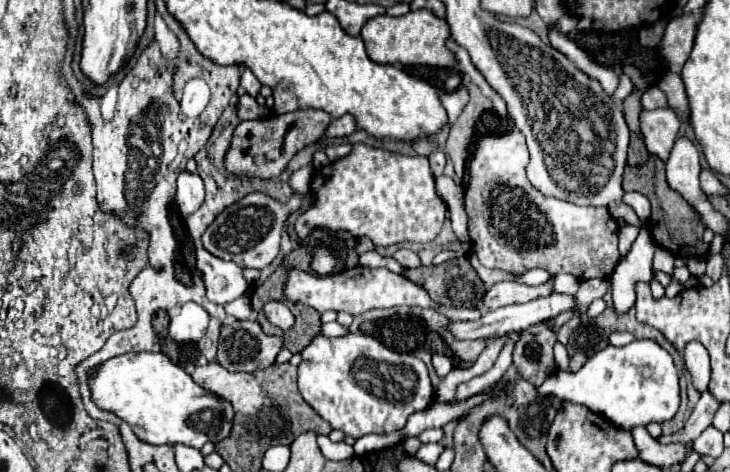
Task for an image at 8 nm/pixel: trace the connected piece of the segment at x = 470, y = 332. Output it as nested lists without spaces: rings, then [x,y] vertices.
[[[550,294],[550,296],[538,298],[538,300],[530,300],[526,304],[512,304],[512,306],[502,306],[498,310],[486,310],[480,320],[476,320],[476,322],[454,322],[454,324],[450,324],[450,330],[454,332],[456,338],[482,338],[488,342],[488,340],[494,340],[506,332],[526,330],[532,324],[554,318],[562,312],[572,310],[574,306],[576,306],[576,298],[572,294]]]

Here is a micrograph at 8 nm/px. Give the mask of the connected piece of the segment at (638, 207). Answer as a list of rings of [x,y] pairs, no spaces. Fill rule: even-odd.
[[[626,194],[624,200],[638,212],[638,216],[642,218],[642,222],[648,222],[648,216],[650,216],[650,202],[640,196],[640,194]]]

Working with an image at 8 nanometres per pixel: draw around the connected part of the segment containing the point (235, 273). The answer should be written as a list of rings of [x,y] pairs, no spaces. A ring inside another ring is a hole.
[[[202,244],[196,246],[196,266],[202,272],[208,298],[216,304],[226,304],[230,300],[236,300],[244,296],[250,288],[238,264],[218,260],[218,256],[210,256],[210,252],[202,248]]]

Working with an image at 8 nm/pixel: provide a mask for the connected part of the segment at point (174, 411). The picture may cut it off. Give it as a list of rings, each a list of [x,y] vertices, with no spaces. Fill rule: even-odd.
[[[130,352],[108,360],[92,374],[90,390],[100,408],[112,410],[148,444],[184,444],[200,450],[206,442],[218,442],[232,432],[234,410],[230,404],[196,384],[162,352]]]

